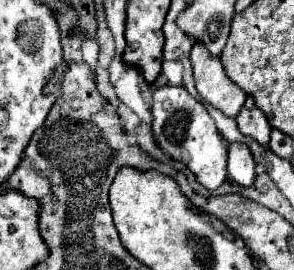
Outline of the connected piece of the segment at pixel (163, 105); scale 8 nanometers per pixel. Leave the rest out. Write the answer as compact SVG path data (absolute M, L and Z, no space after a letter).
M161 86L153 92L153 138L157 140L159 148L167 152L173 160L183 162L193 174L195 180L207 188L215 190L227 180L227 142L217 132L213 118L209 116L207 108L197 102L183 86Z

